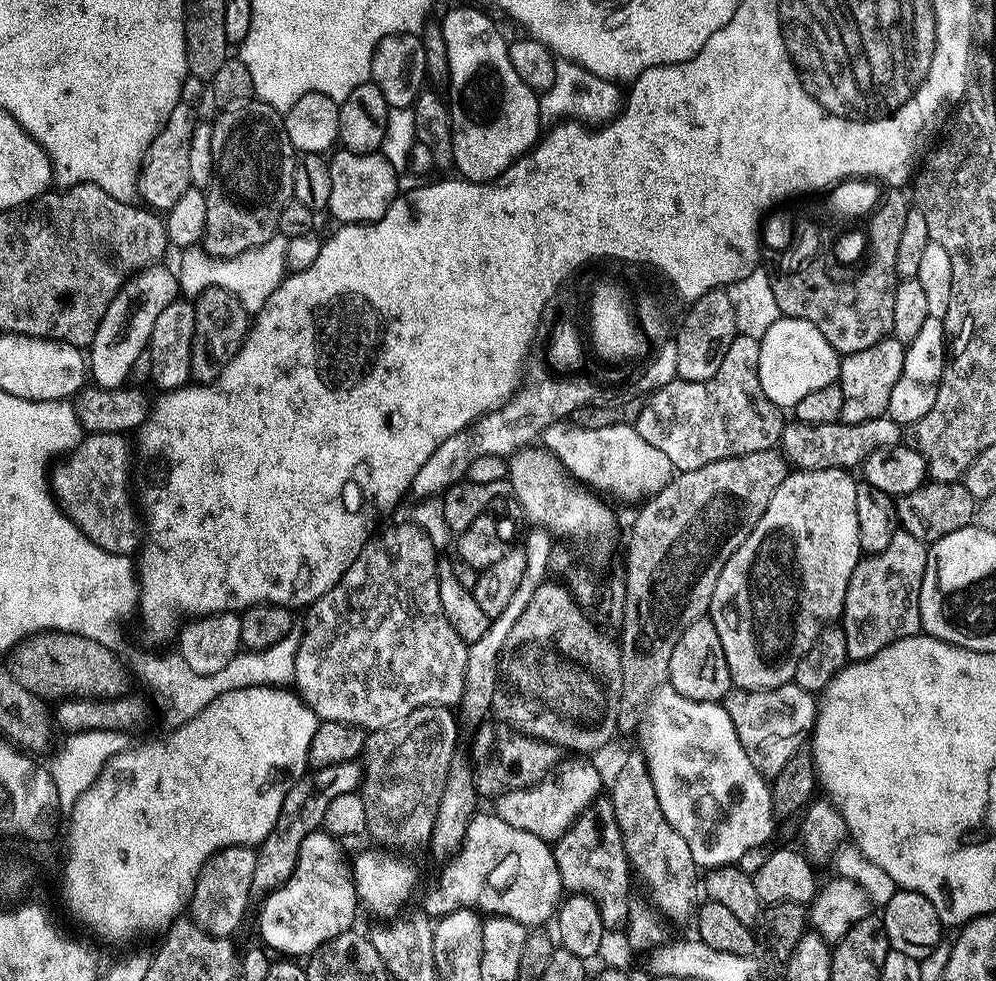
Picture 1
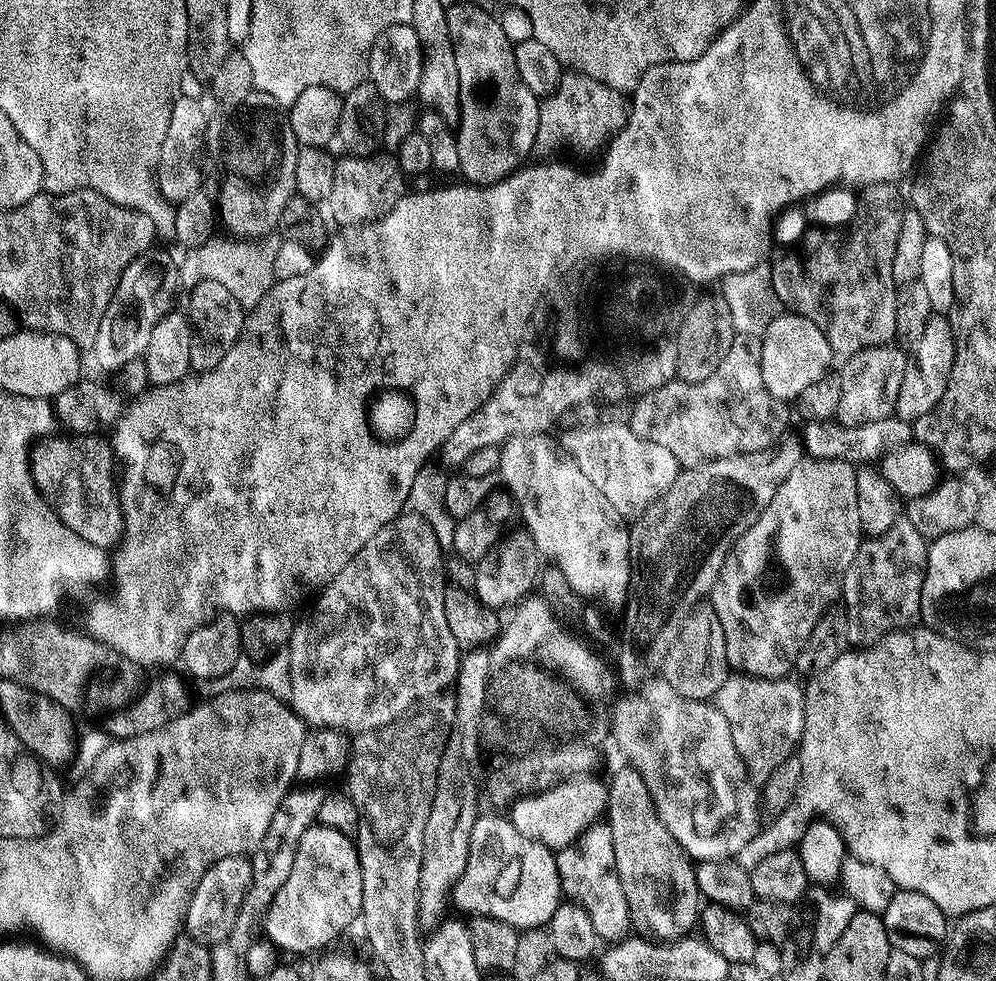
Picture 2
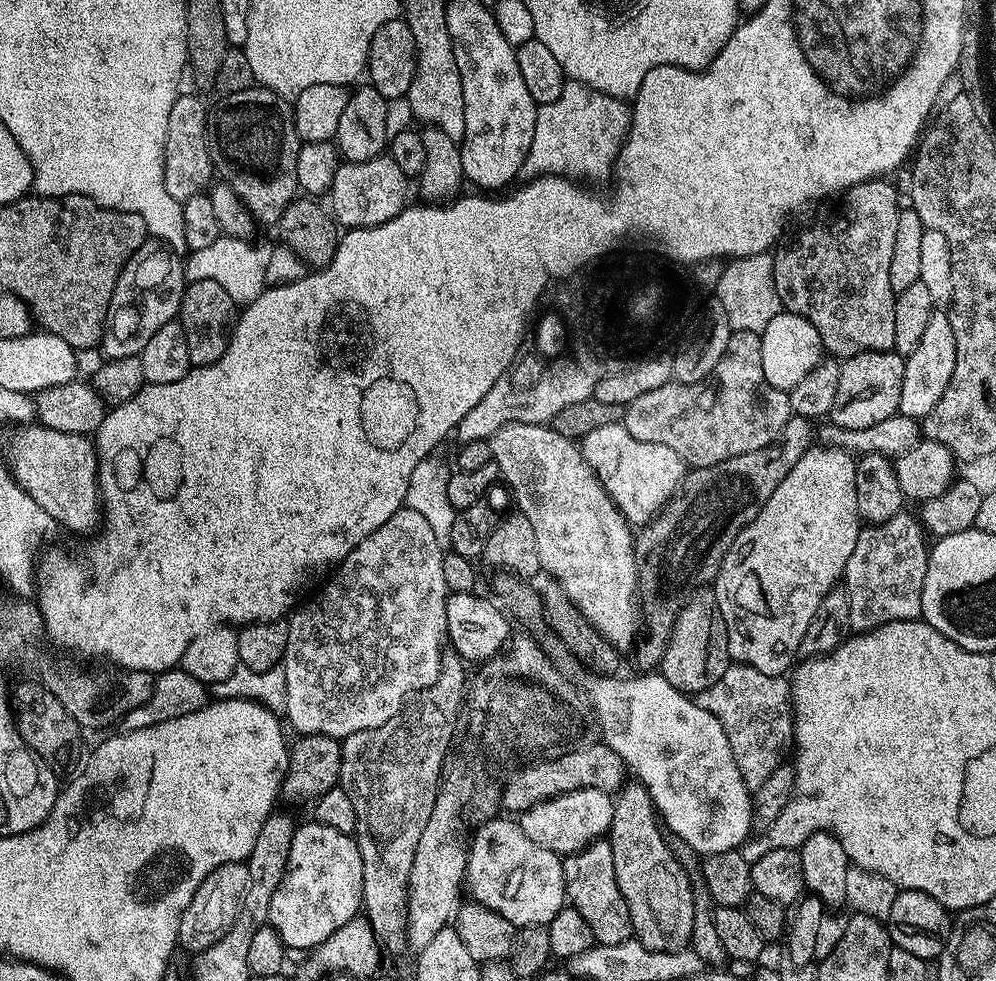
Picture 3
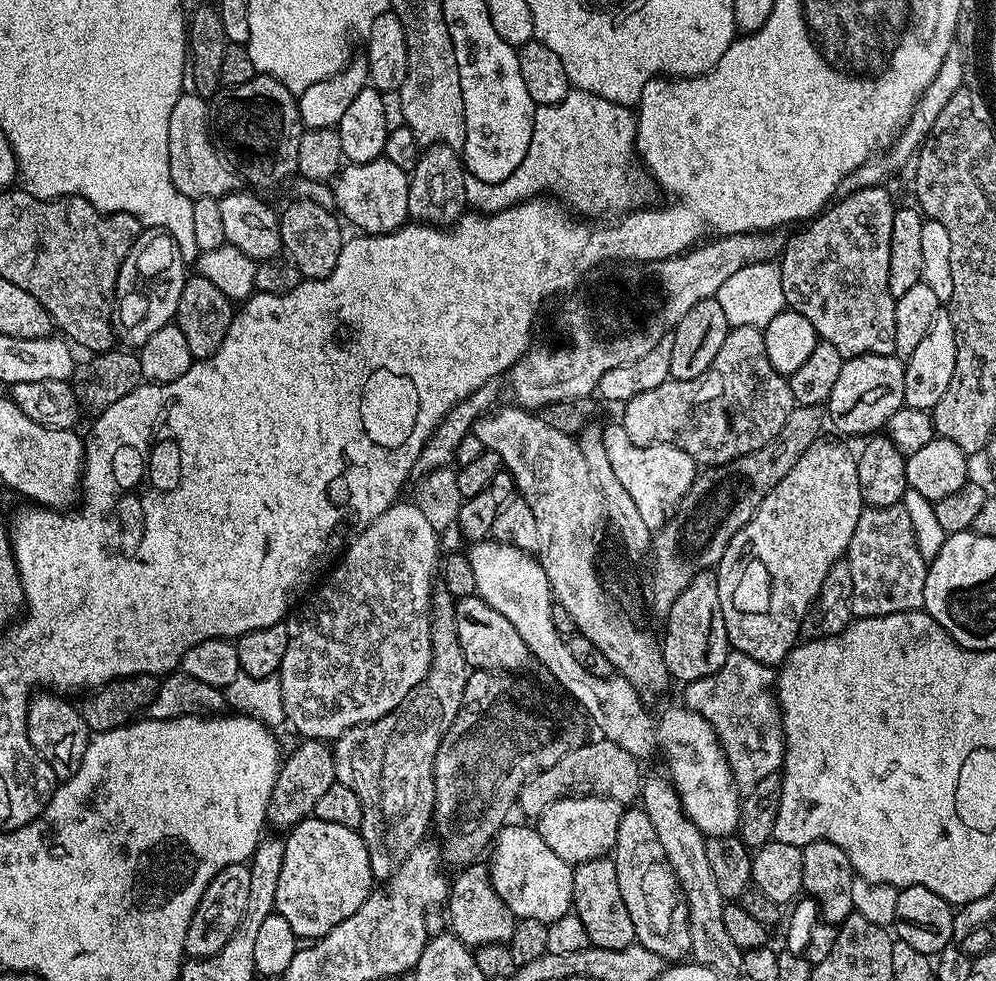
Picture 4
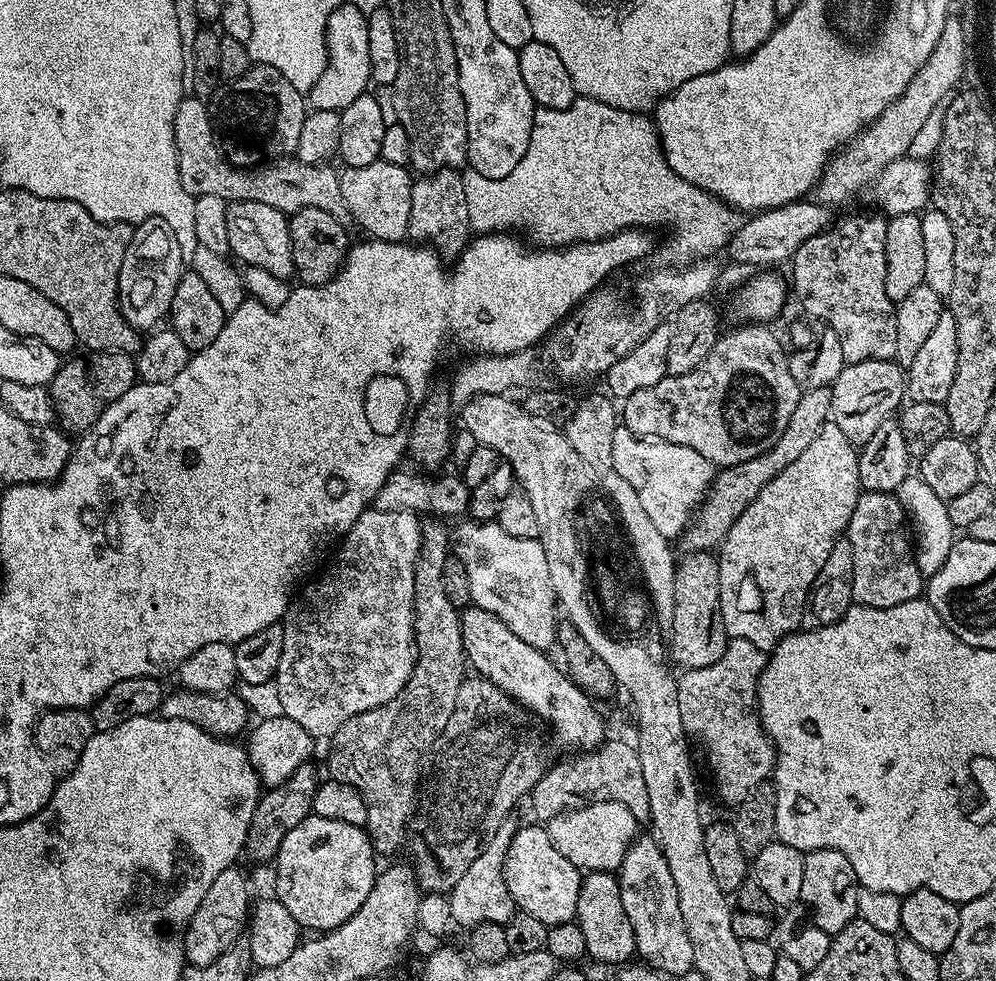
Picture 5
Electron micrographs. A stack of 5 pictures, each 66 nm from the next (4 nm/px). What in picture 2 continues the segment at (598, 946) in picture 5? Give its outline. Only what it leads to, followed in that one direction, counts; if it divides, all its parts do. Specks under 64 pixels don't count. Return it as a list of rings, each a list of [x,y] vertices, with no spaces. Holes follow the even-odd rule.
[[[597,822],[589,826],[575,844],[568,844],[555,853],[560,879],[560,891],[569,901],[583,906],[586,914],[594,921],[601,941],[617,942],[629,935],[628,927],[633,927],[634,917],[622,894],[622,882],[618,876],[618,866],[614,856],[612,831],[607,823]]]

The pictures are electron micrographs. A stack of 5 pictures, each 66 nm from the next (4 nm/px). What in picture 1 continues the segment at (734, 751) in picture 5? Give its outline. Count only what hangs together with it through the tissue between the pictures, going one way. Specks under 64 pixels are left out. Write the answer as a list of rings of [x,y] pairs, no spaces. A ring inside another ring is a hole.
[[[794,682],[765,692],[744,692],[733,687],[722,703],[726,714],[730,714],[730,722],[734,722],[734,730],[738,730],[742,750],[750,754],[750,762],[754,762],[766,778],[782,774],[782,766],[786,766],[786,762],[790,762],[790,758],[805,747],[816,726],[817,697]]]

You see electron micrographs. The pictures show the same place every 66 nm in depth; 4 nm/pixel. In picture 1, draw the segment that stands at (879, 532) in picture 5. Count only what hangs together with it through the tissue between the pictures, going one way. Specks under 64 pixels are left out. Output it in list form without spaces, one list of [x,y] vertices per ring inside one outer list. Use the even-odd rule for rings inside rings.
[[[898,530],[886,550],[867,555],[856,563],[854,574],[850,574],[842,617],[849,661],[868,661],[894,642],[921,631],[920,591],[928,549],[929,545],[914,538],[914,534]]]

